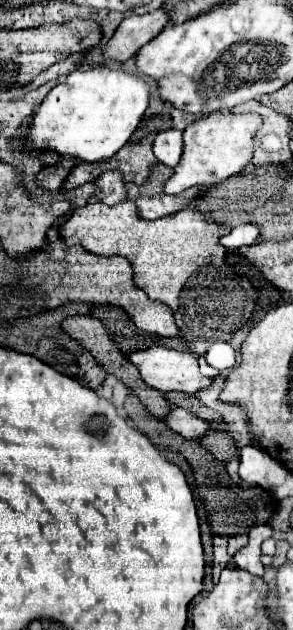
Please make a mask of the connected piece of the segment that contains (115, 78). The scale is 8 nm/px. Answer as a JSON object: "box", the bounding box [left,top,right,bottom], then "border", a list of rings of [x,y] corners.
{"box":[28,65,150,161],"border":[[[88,65],[68,73],[66,81],[58,83],[42,101],[28,135],[28,149],[52,149],[64,157],[76,157],[82,161],[102,161],[112,157],[122,145],[128,143],[136,127],[140,125],[150,101],[150,77],[134,75],[108,65]]]}

